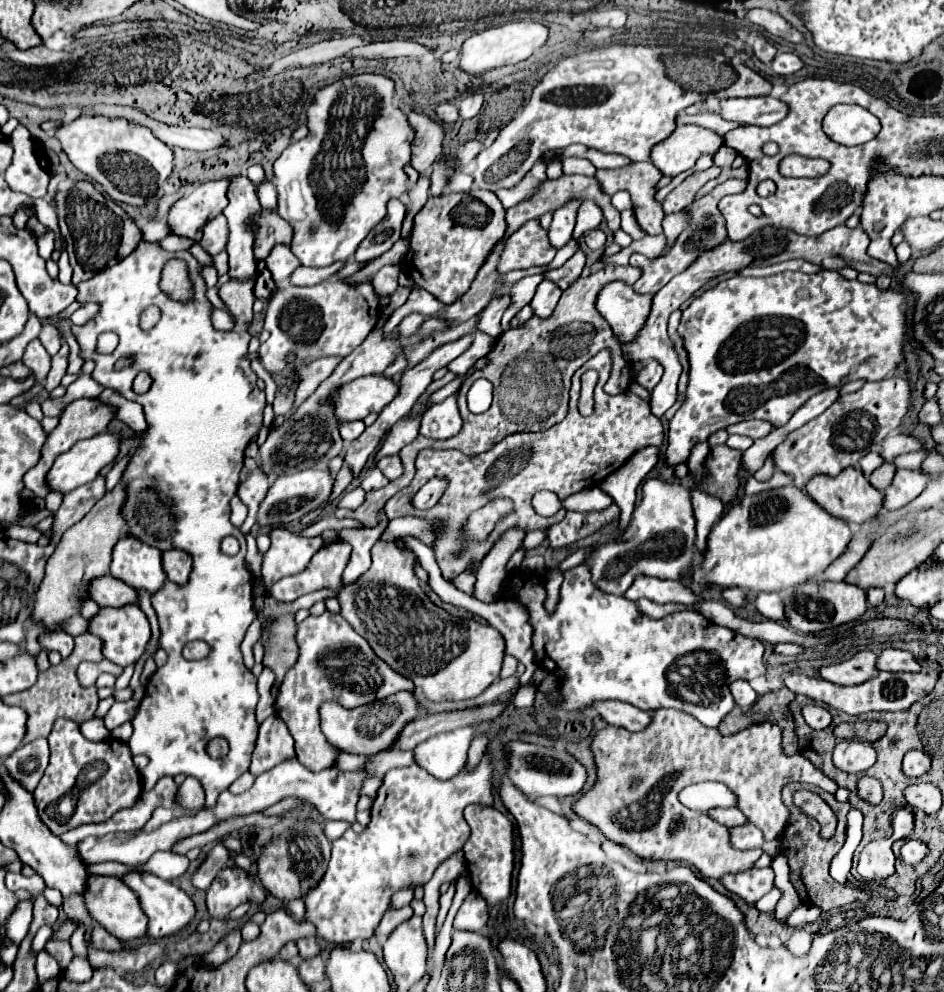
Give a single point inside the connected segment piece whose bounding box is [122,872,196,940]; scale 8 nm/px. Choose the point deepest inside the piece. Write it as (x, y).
(169, 909)

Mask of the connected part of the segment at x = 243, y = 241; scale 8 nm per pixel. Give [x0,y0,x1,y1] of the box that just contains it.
[224,176,262,278]

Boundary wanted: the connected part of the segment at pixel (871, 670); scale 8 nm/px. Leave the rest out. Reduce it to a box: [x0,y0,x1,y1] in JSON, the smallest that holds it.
[820,650,878,686]

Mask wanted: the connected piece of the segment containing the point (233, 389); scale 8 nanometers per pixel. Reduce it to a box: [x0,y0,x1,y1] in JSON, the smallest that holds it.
[72,240,266,808]

